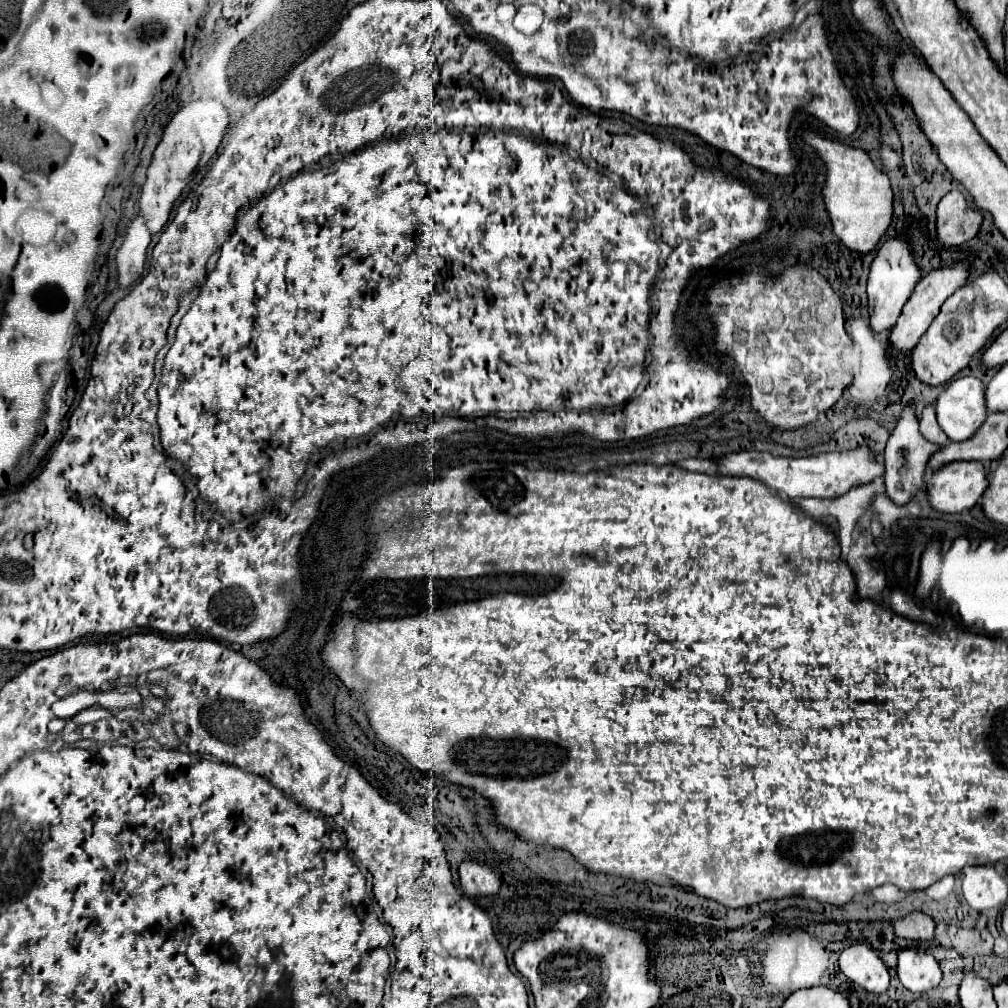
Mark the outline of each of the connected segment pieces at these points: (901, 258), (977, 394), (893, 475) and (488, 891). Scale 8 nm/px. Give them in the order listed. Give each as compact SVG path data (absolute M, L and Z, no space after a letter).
M906 233L888 239L880 247L878 255L874 257L870 265L870 275L868 275L868 301L870 301L868 309L870 309L870 325L874 331L884 331L884 329L894 327L894 323L898 321L902 313L904 303L912 295L912 289L916 287L920 277L922 273L914 261L914 253L912 253Z
M978 377L956 379L936 401L938 423L950 441L966 441L988 417L984 407L984 381Z
M906 405L900 421L896 425L896 429L892 431L886 451L884 451L884 465L886 465L886 493L888 497L898 505L906 505L912 501L912 497L924 489L924 471L928 465L928 457L932 457L932 453L936 453L940 449L940 445L932 445L930 441L926 441L918 429L918 417L914 411L914 405Z
M462 861L460 863L460 885L468 897L494 895L500 889L500 877L484 863Z

